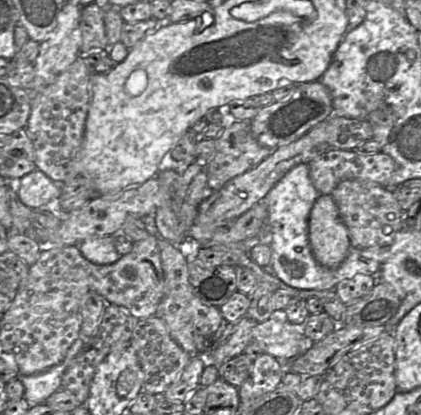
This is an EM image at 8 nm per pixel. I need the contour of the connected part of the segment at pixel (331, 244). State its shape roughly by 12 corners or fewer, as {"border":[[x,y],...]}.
{"border":[[332,195],[309,215],[309,242],[335,269],[351,243]]}

